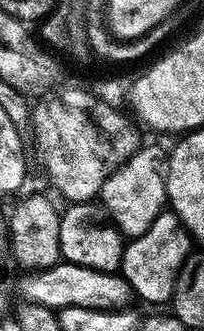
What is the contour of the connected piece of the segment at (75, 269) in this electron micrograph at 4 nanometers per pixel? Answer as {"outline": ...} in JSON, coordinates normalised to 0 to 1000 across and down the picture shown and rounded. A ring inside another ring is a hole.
{"outline":[[[289,792],[250,813],[147,819],[98,834],[83,879],[127,903],[127,918],[221,924],[255,934],[402,924],[407,934],[554,940],[637,924],[632,903],[657,900],[657,885],[632,867],[632,852],[583,825],[544,819],[471,819],[426,813],[407,801]]]}

